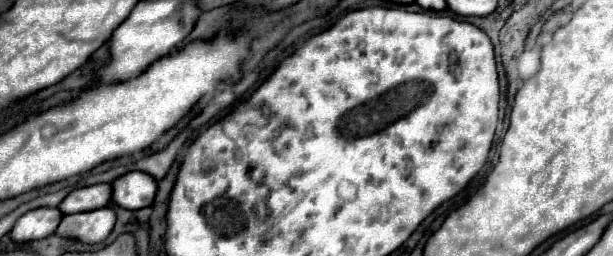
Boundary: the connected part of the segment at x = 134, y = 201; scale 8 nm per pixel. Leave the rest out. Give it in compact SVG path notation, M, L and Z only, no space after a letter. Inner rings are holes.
M126 172L112 182L112 204L126 210L140 210L154 202L156 180L146 172Z

